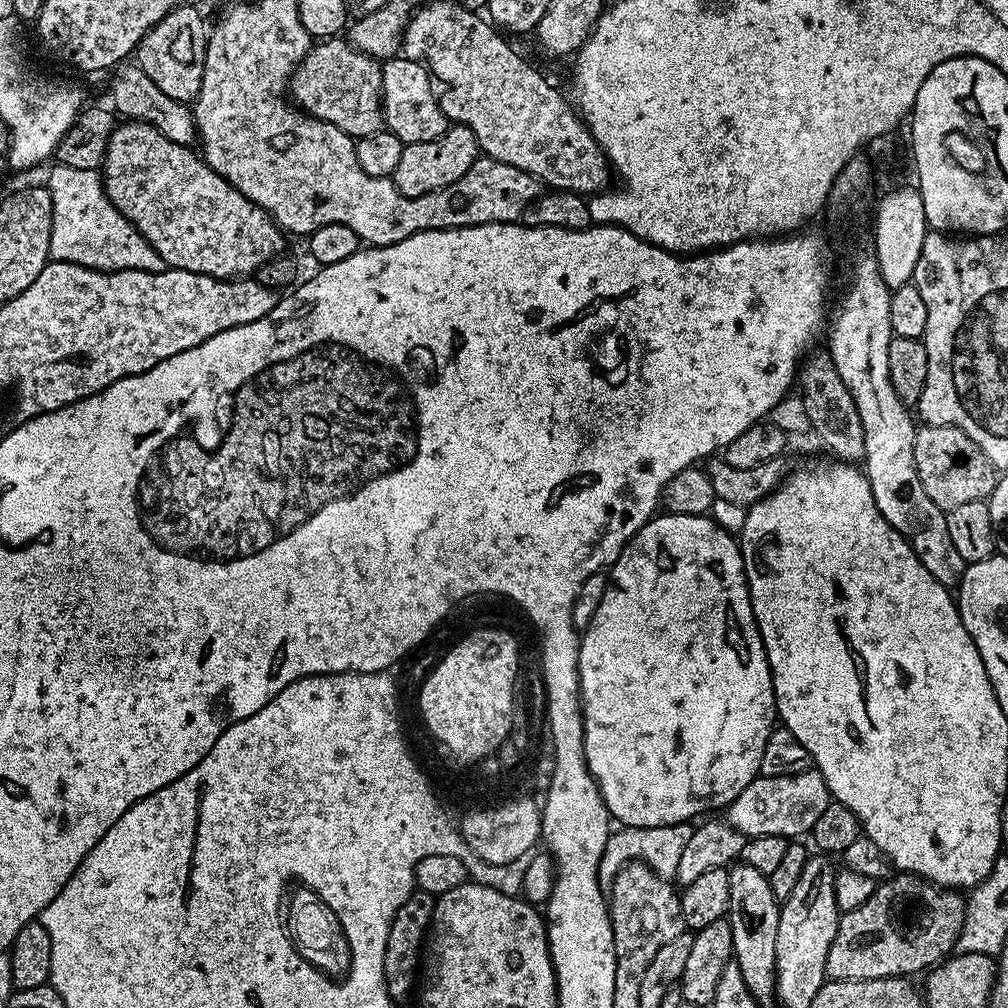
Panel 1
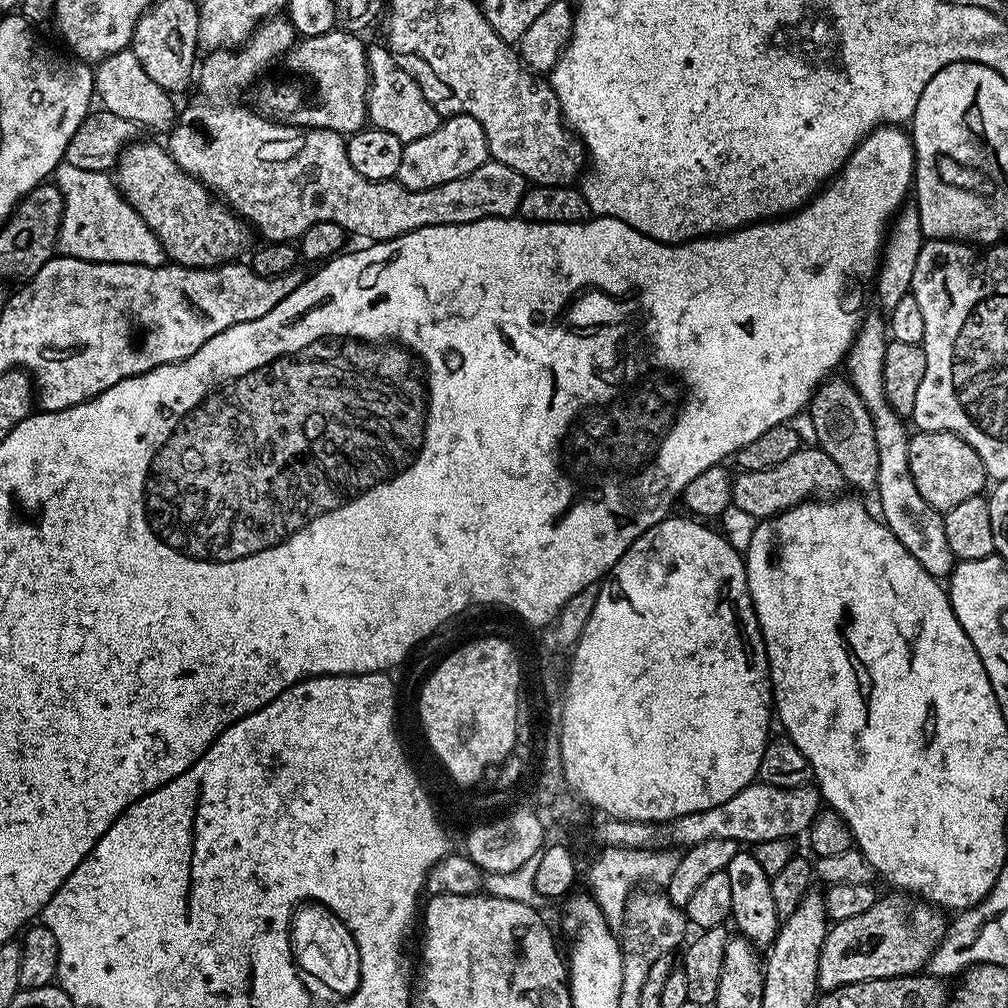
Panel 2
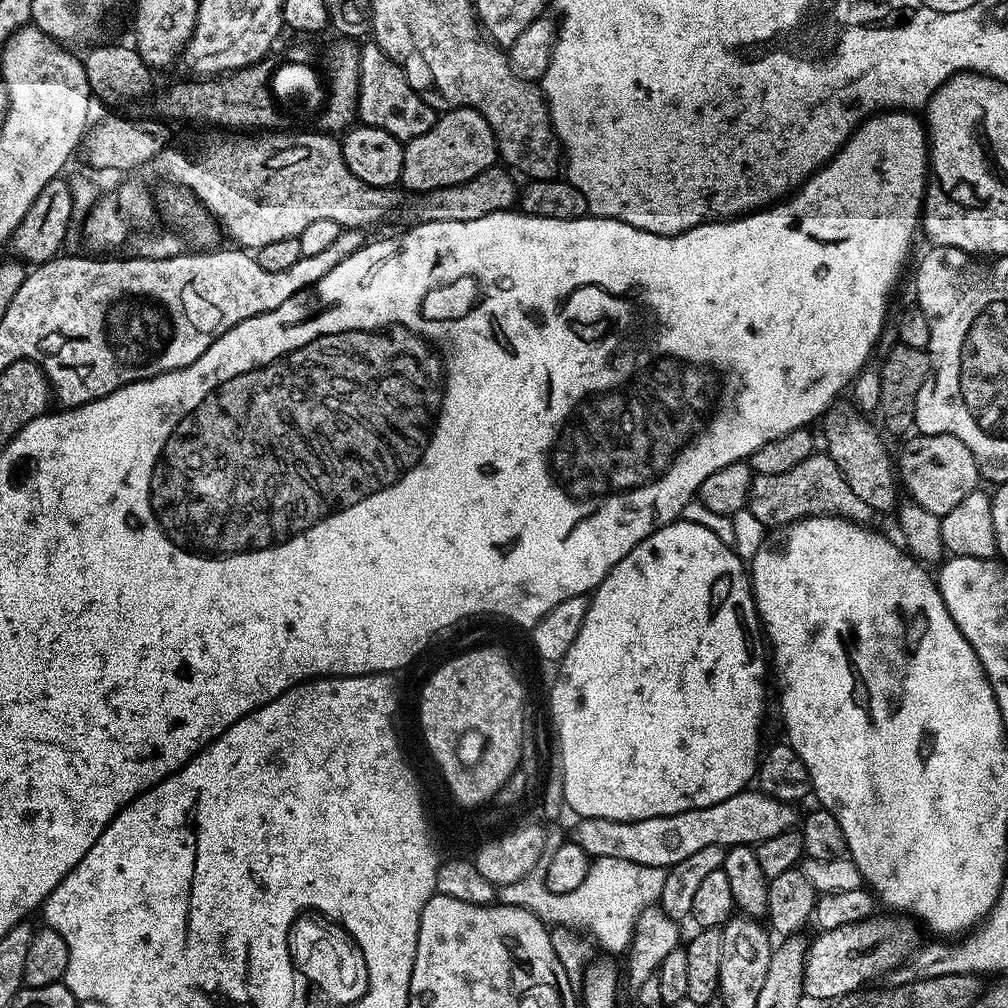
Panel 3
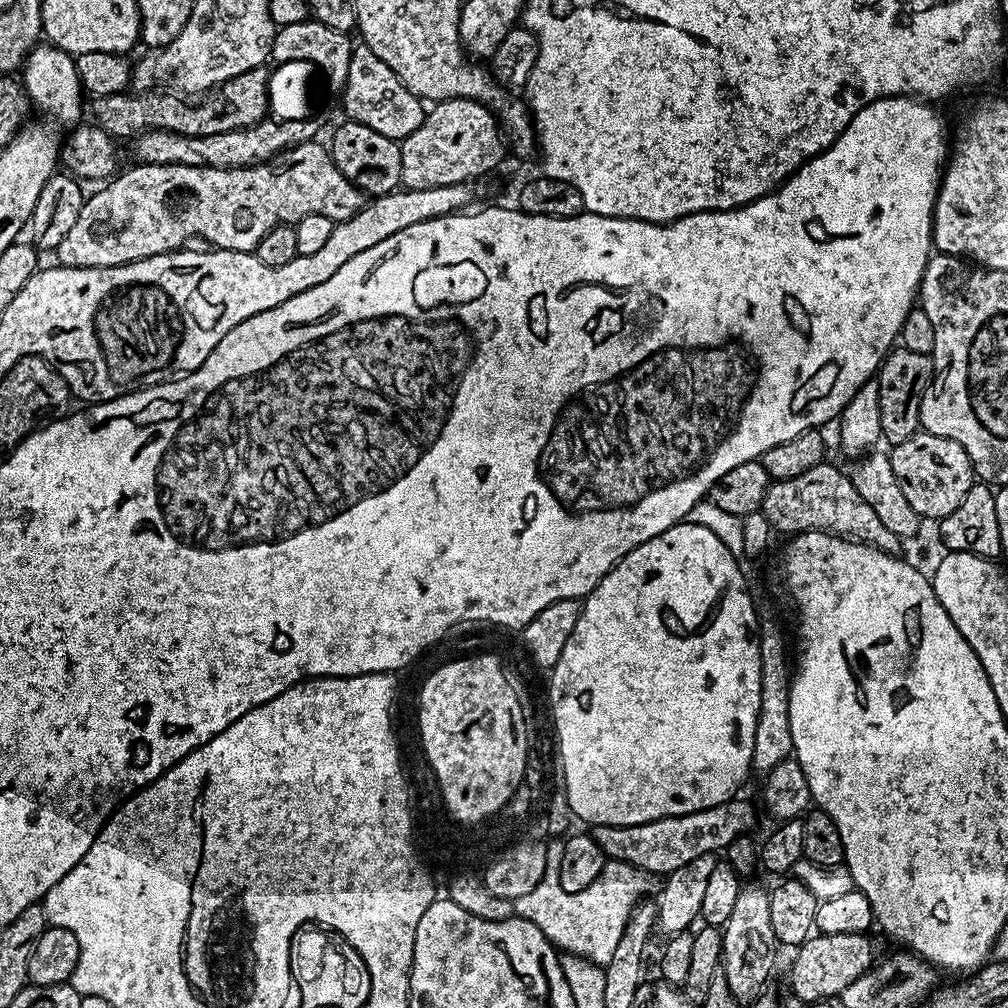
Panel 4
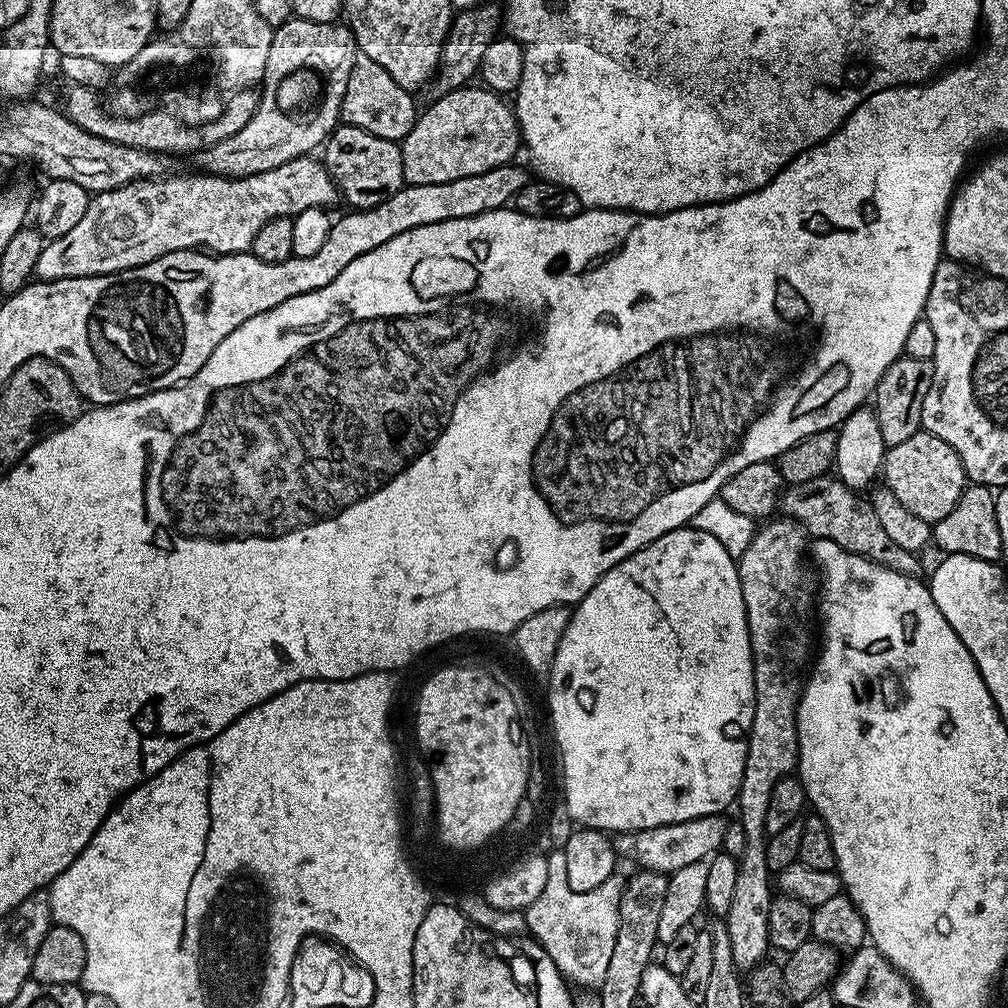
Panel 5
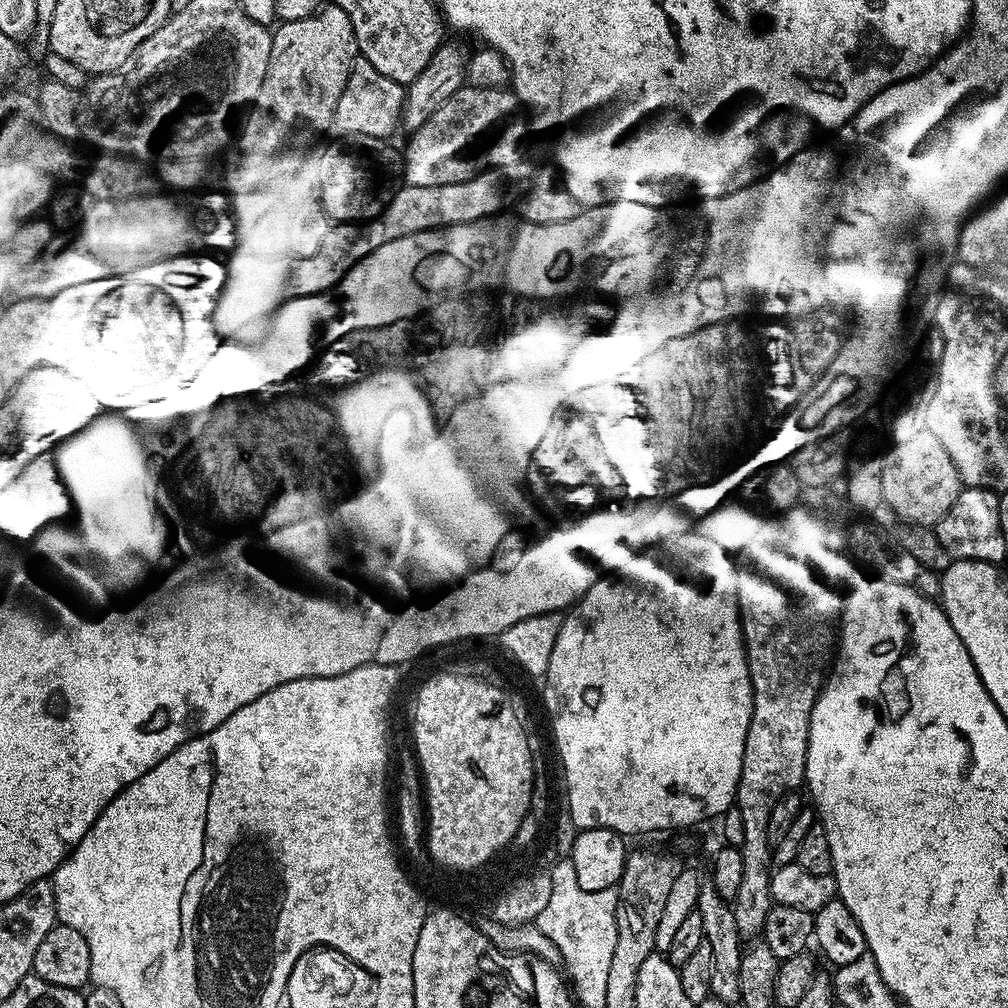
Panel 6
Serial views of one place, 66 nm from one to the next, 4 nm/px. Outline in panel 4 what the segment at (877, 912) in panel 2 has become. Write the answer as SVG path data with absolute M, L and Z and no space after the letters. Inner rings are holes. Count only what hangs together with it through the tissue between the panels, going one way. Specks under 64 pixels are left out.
M863 932L858 934L813 934L809 936L806 943L799 945L795 949L796 957L792 960L792 969L788 972L788 984L790 992L804 1001L805 1005L815 1005L818 1000L831 1001L833 998L839 997L842 990L846 990L846 986L850 986L850 982L854 982L854 978L858 978L871 968L874 963L874 955L872 956L872 944L868 941L869 937Z

